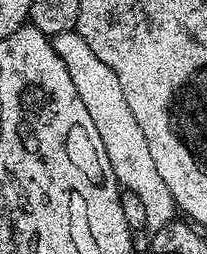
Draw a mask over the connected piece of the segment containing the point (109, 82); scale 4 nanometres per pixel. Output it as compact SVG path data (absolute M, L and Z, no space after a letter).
M75 30L51 37L51 41L58 58L62 58L62 63L66 65L66 70L70 73L70 82L74 82L74 90L78 90L78 98L82 98L86 111L94 121L94 127L98 129L98 135L102 138L102 146L106 146L106 158L110 158L110 166L116 175L116 183L121 189L138 194L146 210L146 222L149 229L166 227L177 219L178 209L166 182L162 182L162 174L158 174L158 166L154 166L154 157L150 154L150 145L146 143L146 134L142 134L142 126L138 126L138 118L134 118L129 104L126 103L126 94L122 94L118 74L114 74L114 70L110 70L110 66L106 66L106 62L102 62L102 58L98 58L98 54L90 50L90 46L86 46L86 38L82 38Z

